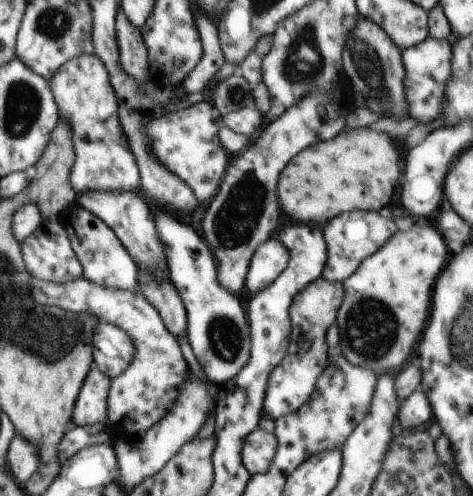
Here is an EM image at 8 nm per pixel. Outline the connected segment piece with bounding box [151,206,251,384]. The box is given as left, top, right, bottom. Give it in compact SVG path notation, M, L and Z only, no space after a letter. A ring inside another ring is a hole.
M154 206L151 212L154 222L156 222L158 238L164 244L163 251L167 258L169 279L178 288L187 312L187 336L196 360L198 360L198 364L200 364L201 369L210 381L215 384L228 382L248 364L249 355L251 354L251 338L247 314L236 296L228 294L226 290L222 290L222 286L218 286L218 282L216 282L218 280L216 278L216 262L214 262L214 256L208 250L208 246L204 244L204 240L190 226L186 226L184 220L180 222L178 214L172 216L168 212L154 212Z

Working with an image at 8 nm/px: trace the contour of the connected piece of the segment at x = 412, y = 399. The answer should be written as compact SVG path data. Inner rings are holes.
M416 390L401 402L397 420L401 424L401 430L418 429L422 424L430 422L432 414L433 410L427 395L423 391Z

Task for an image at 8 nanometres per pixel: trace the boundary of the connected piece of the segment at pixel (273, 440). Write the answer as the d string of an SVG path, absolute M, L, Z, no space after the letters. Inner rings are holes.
M258 428L246 438L242 462L251 475L263 473L268 470L276 453L277 436L275 433Z

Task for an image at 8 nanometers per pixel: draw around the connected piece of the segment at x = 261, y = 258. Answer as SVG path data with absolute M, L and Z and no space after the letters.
M270 238L268 242L264 242L262 246L258 247L252 262L250 262L248 274L245 276L246 290L252 296L262 292L280 276L288 261L288 250L282 246L280 240Z

